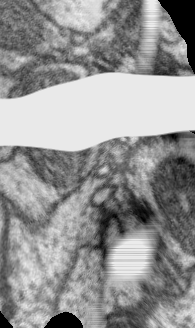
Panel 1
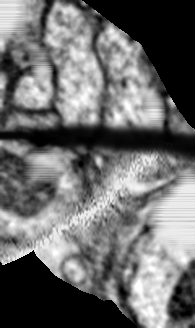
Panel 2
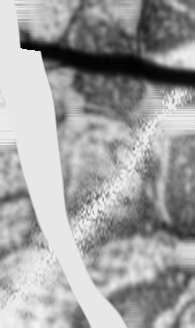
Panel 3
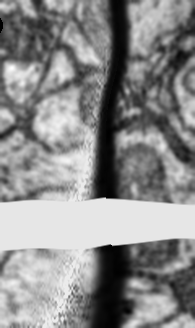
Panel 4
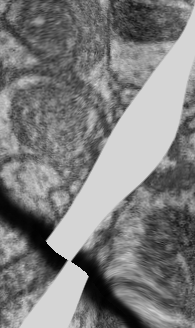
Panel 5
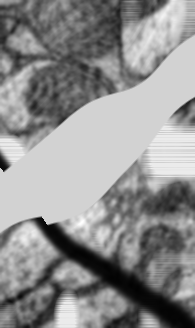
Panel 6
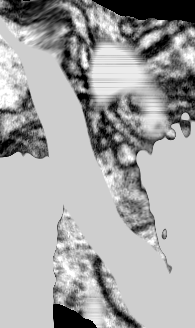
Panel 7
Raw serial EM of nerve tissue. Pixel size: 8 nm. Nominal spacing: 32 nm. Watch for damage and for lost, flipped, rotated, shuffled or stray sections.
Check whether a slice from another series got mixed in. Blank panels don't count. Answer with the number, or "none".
none

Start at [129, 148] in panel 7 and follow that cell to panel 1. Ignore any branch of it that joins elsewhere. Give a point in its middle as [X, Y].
[102, 195]

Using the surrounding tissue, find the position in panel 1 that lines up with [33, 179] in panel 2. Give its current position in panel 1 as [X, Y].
[168, 196]

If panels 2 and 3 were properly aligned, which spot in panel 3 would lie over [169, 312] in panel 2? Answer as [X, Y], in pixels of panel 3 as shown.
[194, 35]

